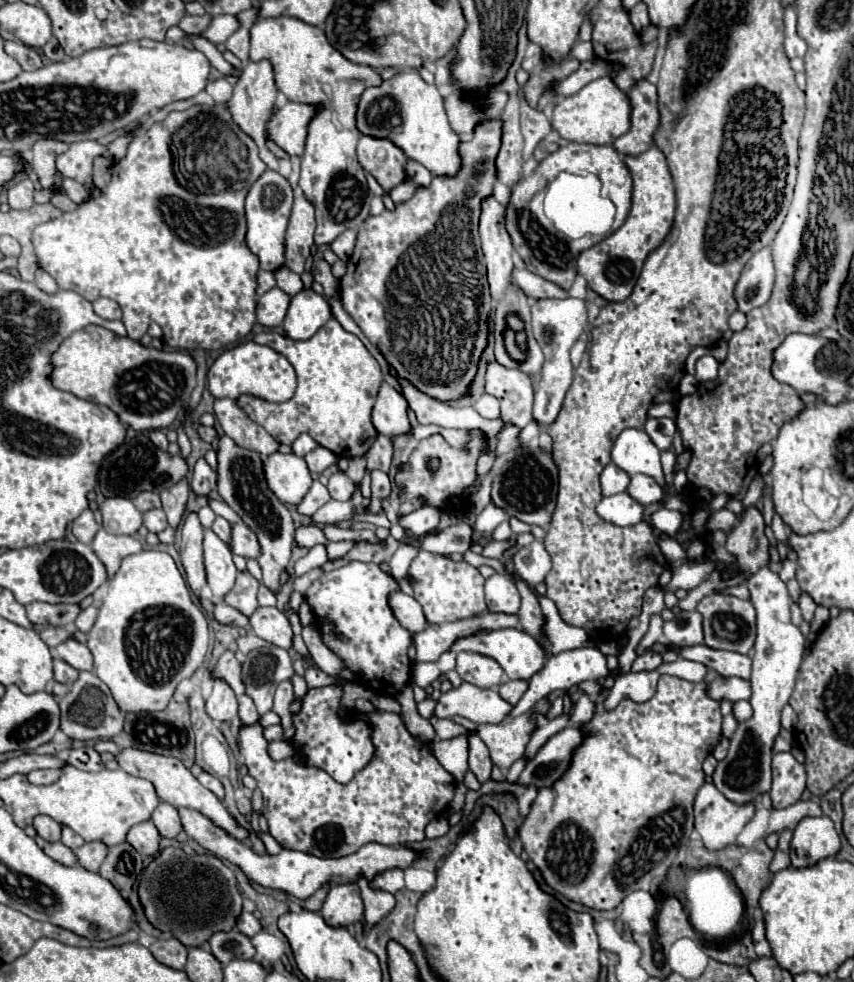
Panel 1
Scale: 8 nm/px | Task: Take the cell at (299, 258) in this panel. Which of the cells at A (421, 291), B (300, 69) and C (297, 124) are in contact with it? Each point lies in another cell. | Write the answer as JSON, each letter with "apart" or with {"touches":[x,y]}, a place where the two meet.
{"A":"apart","B":{"touches":[314,216]},"C":"apart"}

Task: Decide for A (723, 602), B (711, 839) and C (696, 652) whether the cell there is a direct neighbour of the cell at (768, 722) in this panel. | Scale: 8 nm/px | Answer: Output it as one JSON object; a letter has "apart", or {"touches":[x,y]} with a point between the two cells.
{"A":{"touches":[754,624]},"B":{"touches":[729,800]},"C":{"touches":[751,666]}}

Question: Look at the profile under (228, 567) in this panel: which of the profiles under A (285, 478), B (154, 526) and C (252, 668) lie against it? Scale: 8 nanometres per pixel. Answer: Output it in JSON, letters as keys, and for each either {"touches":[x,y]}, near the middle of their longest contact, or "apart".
{"A":"apart","B":"apart","C":"apart"}

